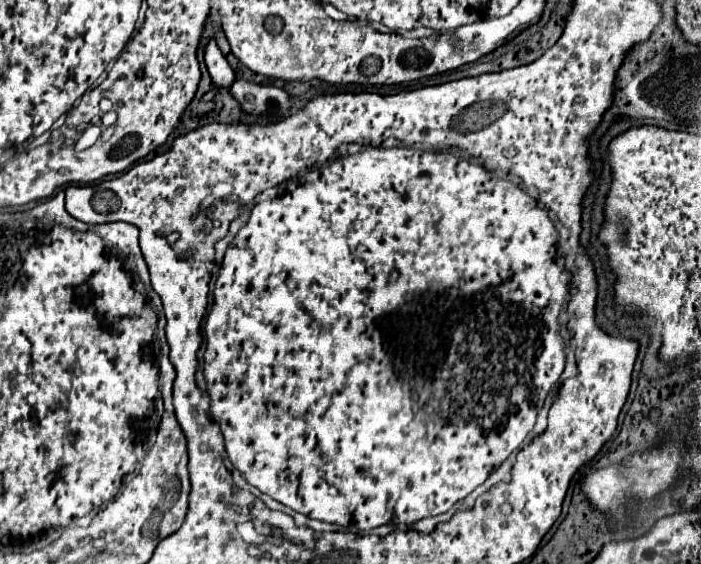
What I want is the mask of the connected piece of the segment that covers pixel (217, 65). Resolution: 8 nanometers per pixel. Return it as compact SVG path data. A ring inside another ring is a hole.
M209 40L203 48L203 58L205 58L205 66L213 78L213 82L217 86L223 86L223 88L229 88L231 82L235 80L235 72L231 70L231 66L227 64L225 56L221 54L219 46L215 44L215 40Z

